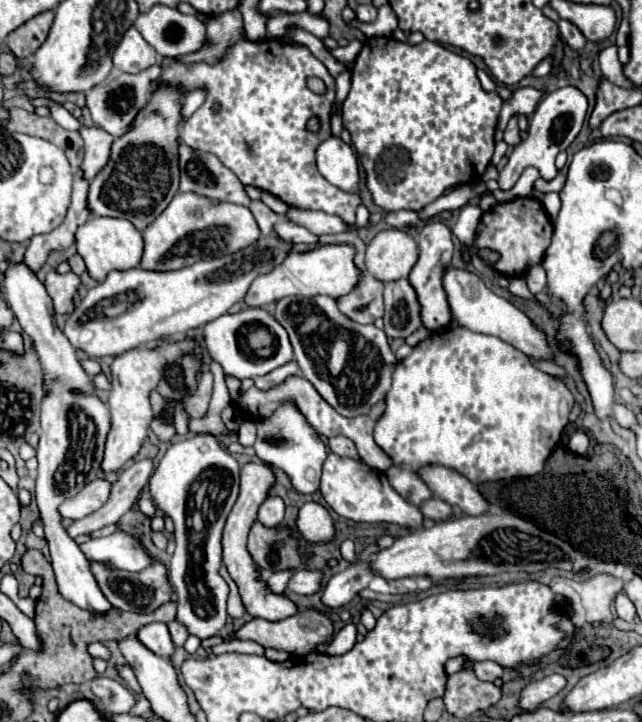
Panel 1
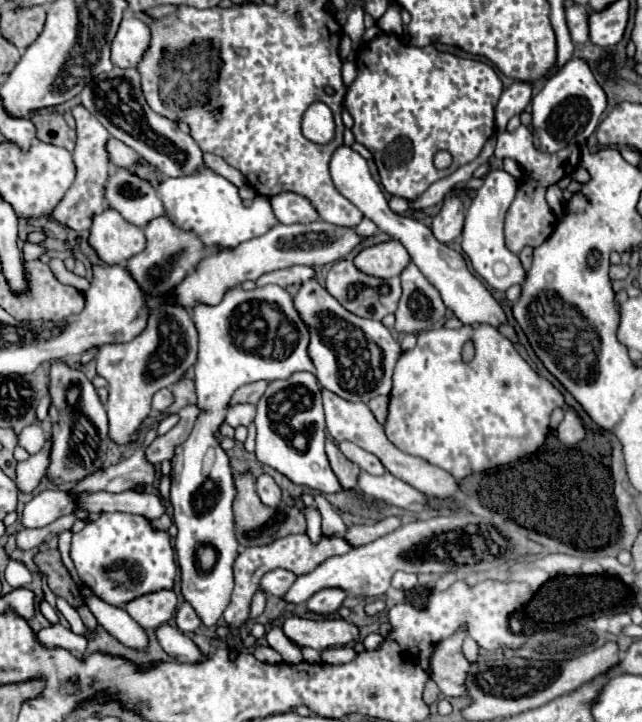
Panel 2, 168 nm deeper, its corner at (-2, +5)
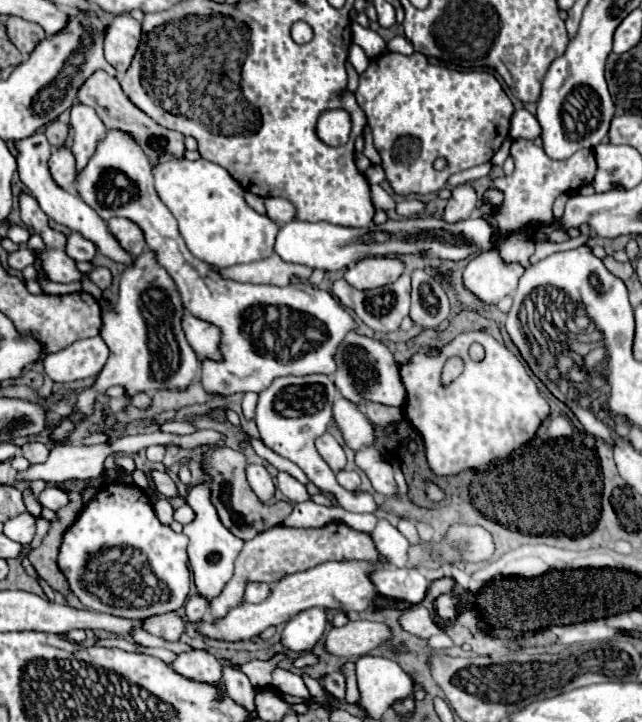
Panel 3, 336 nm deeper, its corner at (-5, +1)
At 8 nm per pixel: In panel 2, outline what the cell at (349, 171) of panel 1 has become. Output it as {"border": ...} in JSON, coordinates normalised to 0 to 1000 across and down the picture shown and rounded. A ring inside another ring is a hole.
{"border":[[[531,202],[522,208],[519,219],[516,219],[516,247],[525,258],[525,263],[540,274],[547,277],[575,305],[581,305],[587,310],[590,319],[603,321],[609,330],[621,332],[643,366],[659,377],[659,382],[684,402],[693,424],[721,446],[721,449],[765,449],[765,452],[777,452],[777,449],[787,449],[787,432],[783,427],[777,424],[777,418],[765,410],[765,404],[731,377],[721,355],[715,349],[709,349],[706,343],[687,338],[674,321],[656,310],[653,305],[646,305],[643,299],[625,299],[625,296],[615,296],[590,255],[578,247],[575,241],[575,230],[572,230],[572,222],[565,222],[562,213],[556,213],[553,208],[547,208],[544,202]]]}

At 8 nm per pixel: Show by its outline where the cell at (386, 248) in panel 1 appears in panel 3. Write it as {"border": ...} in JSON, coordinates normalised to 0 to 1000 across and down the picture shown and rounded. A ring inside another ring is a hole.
{"border":[[[576,355],[542,368],[536,385],[558,402],[576,402],[617,391],[629,380],[629,366],[607,355]]]}

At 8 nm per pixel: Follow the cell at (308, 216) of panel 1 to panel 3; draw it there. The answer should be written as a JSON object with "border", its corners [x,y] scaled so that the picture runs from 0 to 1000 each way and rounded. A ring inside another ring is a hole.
{"border":[[[411,274],[411,283],[414,296],[436,313],[461,302],[461,285],[445,274]]]}

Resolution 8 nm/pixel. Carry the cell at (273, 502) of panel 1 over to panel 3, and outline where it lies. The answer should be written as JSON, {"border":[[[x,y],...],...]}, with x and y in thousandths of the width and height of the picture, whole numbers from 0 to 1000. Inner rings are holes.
{"border":[[[386,643],[383,659],[386,659],[386,670],[393,673],[393,679],[399,681],[399,687],[402,687],[408,695],[417,695],[421,690],[427,690],[430,673],[427,673],[427,665],[424,665],[424,659],[417,657],[417,651],[414,651],[411,645]]]}

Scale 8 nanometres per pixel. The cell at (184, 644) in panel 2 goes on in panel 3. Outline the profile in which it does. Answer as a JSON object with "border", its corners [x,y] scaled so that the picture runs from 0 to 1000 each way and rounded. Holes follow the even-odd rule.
{"border":[[[299,898],[293,903],[280,903],[274,909],[268,925],[296,942],[330,945],[336,950],[346,950],[346,939],[343,939],[346,936],[346,920],[324,900]]]}

